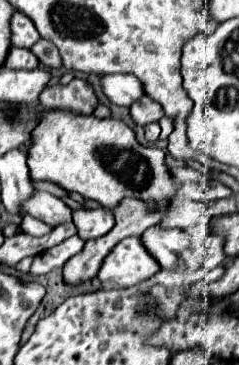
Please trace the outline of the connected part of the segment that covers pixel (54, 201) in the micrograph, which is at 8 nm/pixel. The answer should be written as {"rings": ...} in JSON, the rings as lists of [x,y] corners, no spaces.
{"rings":[[[35,192],[35,196],[31,196],[31,200],[27,200],[27,204],[21,208],[21,214],[43,220],[49,226],[71,220],[71,208],[49,192]]]}

